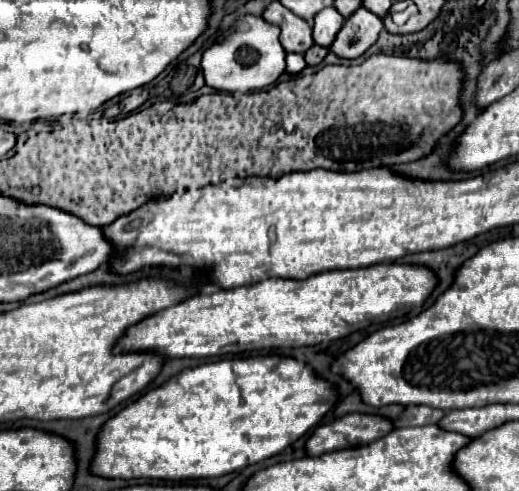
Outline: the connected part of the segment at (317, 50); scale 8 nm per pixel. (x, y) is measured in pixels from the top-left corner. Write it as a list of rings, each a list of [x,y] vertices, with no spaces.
[[[313,44],[313,46],[305,52],[305,62],[307,62],[307,66],[317,66],[317,64],[325,58],[325,54],[327,54],[327,52],[329,52],[327,48]]]

